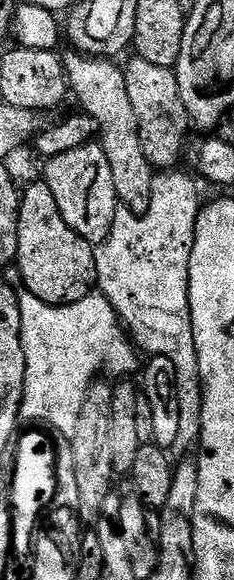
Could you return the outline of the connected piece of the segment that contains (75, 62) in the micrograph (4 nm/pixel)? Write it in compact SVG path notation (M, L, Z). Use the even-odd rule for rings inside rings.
M73 48L67 51L67 54L61 55L61 60L66 69L69 89L73 97L74 94L78 97L82 105L79 107L94 121L97 141L104 148L104 156L108 156L108 165L112 168L119 203L133 214L148 212L156 171L150 165L148 156L144 156L144 147L140 144L138 117L132 109L132 99L128 97L123 67L108 58L93 58L91 54L79 54Z

